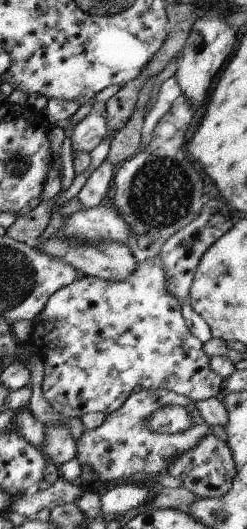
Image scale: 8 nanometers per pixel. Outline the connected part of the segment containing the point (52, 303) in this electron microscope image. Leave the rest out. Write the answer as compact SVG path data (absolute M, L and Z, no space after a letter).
M158 255L147 258L134 265L133 271L121 281L110 281L98 277L81 276L75 278L70 284L53 292L35 319L31 320L31 332L26 341L34 348L34 353L40 356L44 369L44 375L41 383L41 392L46 402L48 402L55 411L64 413L69 418L80 418L86 412L102 412L109 415L118 410L125 402L128 395L134 387L139 389L166 389L174 391L176 394L191 397L194 401L200 401L210 397L220 397L224 392L224 380L221 376L214 374L209 367L209 358L202 350L202 343L194 337L184 323L184 318L180 315L180 304L175 296L172 296L167 289L167 272L161 263Z

